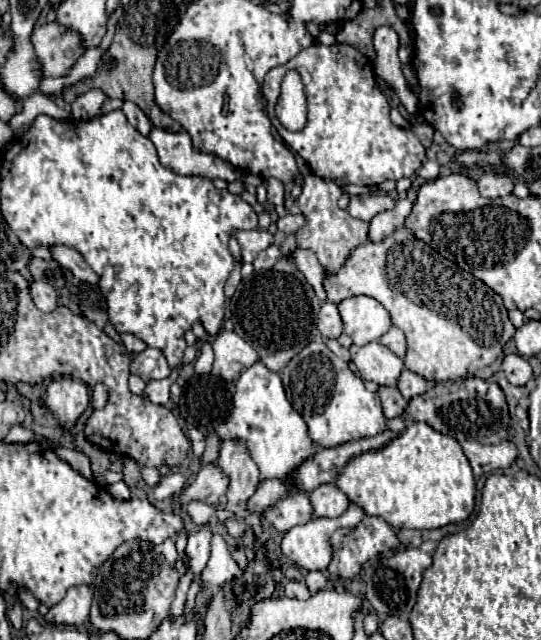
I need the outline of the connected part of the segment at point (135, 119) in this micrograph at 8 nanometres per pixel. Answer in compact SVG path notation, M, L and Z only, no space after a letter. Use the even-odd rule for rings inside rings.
M125 101L123 107L121 107L121 111L125 113L127 121L129 121L141 135L149 135L149 131L151 131L151 121L145 117L145 113L143 113L135 103Z

